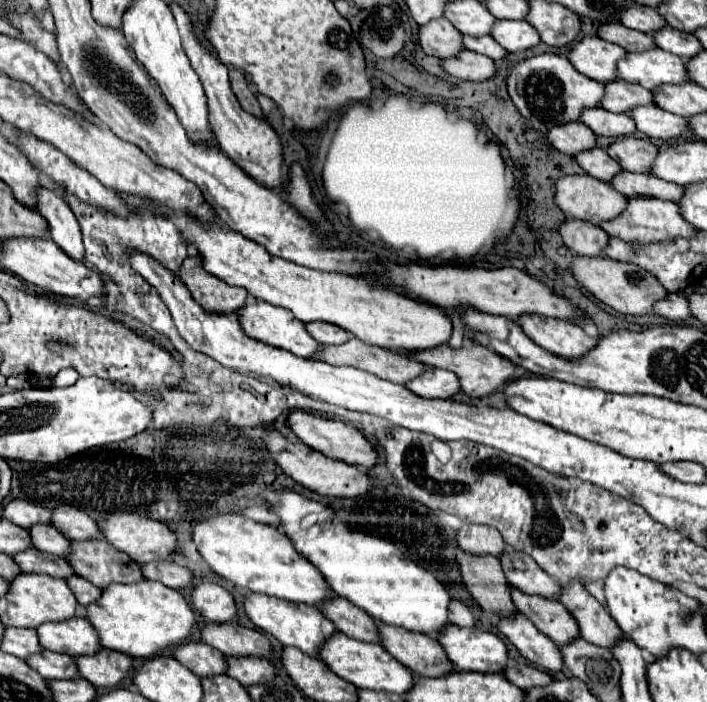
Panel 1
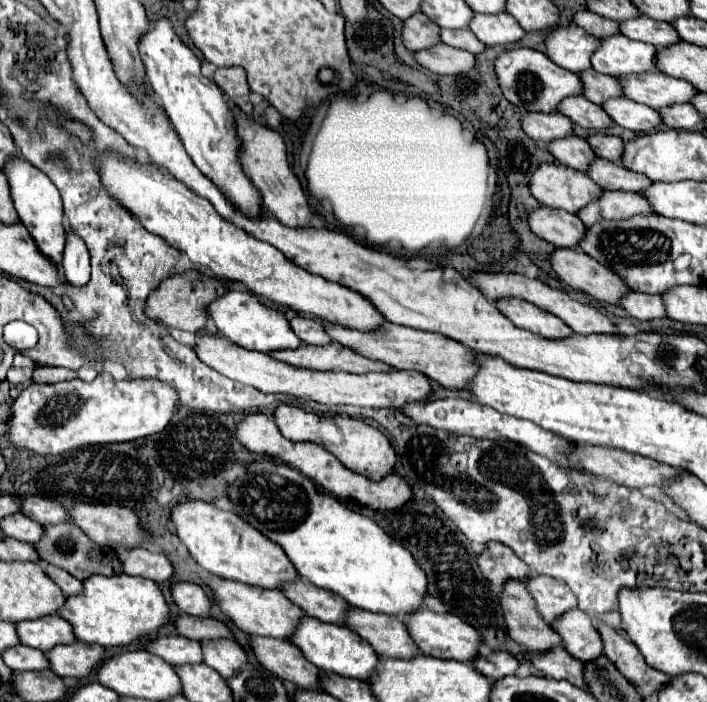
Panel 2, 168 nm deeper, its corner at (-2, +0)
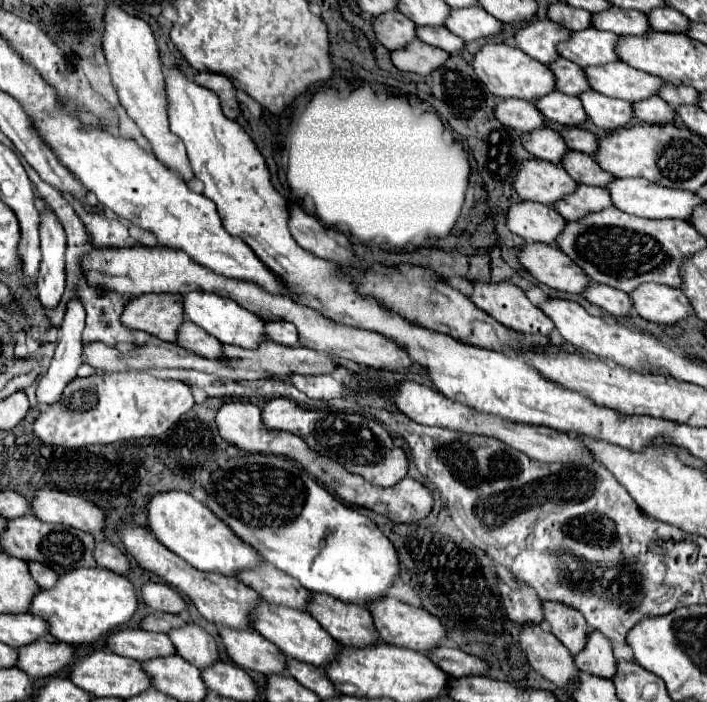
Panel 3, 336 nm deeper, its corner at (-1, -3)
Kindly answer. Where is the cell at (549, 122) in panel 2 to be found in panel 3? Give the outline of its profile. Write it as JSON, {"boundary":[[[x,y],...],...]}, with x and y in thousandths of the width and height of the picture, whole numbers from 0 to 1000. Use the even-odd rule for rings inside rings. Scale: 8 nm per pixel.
{"boundary":[[[703,141],[700,147],[700,167],[728,187],[754,187],[771,178],[768,164],[757,155],[751,144],[743,141]]]}

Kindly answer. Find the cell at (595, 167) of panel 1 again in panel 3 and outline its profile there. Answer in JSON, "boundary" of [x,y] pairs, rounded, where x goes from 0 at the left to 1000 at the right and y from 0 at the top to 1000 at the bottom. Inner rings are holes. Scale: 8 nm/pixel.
{"boundary":[[[757,184],[748,189],[737,189],[740,209],[760,226],[791,232],[793,224],[805,215],[796,195],[782,184]]]}

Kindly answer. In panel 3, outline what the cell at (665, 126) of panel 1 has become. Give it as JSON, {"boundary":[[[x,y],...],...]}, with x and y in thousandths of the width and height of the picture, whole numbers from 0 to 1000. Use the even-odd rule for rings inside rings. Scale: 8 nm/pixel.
{"boundary":[[[842,130],[819,132],[819,141],[825,147],[825,155],[827,155],[833,172],[839,172],[844,181],[850,181],[856,187],[884,181],[895,170],[893,167],[893,147],[887,147],[881,141],[853,138]]]}

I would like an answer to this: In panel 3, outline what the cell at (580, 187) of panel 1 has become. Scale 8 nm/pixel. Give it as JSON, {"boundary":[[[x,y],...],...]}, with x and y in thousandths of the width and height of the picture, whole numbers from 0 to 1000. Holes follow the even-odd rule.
{"boundary":[[[768,226],[740,229],[726,258],[726,269],[737,283],[760,286],[777,295],[782,295],[782,289],[799,278],[810,275],[813,266],[816,261],[802,252],[802,244],[793,235]]]}

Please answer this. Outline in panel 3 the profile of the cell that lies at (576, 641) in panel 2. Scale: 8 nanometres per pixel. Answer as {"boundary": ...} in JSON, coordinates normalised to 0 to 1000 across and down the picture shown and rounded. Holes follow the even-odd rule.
{"boundary":[[[839,902],[819,936],[810,936],[819,956],[836,959],[850,967],[867,967],[873,959],[873,939],[867,936],[864,913],[853,907],[853,902]]]}

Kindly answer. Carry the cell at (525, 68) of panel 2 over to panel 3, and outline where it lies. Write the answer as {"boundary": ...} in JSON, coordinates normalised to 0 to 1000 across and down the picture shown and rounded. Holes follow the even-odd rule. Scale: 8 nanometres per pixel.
{"boundary":[[[686,61],[669,78],[669,101],[678,110],[678,115],[703,138],[731,138],[757,144],[760,138],[785,130],[785,110],[779,110],[774,93],[740,78],[737,70],[720,67],[714,61]]]}

